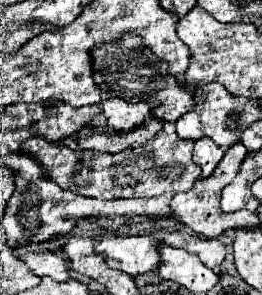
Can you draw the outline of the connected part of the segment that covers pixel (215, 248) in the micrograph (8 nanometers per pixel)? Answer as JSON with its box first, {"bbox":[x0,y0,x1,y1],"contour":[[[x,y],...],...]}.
{"bbox":[163,230,225,268],"contour":[[[175,230],[175,232],[169,232],[163,242],[167,246],[183,248],[183,250],[197,254],[199,260],[209,268],[215,268],[225,260],[225,246],[217,238],[209,240],[209,238],[201,238],[201,236],[195,236],[195,234]]]}

